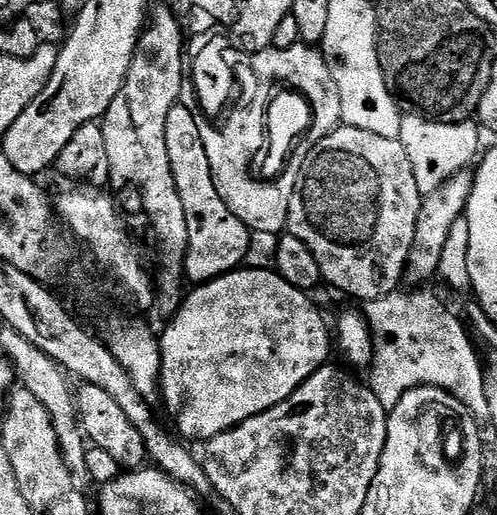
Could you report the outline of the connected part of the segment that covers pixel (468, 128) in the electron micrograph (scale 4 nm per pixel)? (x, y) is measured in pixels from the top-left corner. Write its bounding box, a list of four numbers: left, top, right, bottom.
[399,113,480,194]

